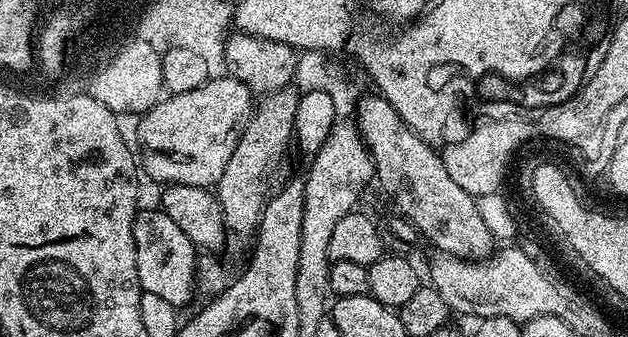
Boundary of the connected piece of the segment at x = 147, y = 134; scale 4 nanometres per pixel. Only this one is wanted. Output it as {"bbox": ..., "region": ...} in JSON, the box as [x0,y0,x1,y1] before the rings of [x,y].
{"bbox":[136,74,253,189],"region":[[[227,74],[210,78],[198,90],[165,95],[139,117],[136,136],[140,139],[138,160],[143,175],[157,180],[160,186],[185,184],[211,189],[222,178],[222,170],[234,154],[236,137],[244,133],[253,111],[253,92]]]}

